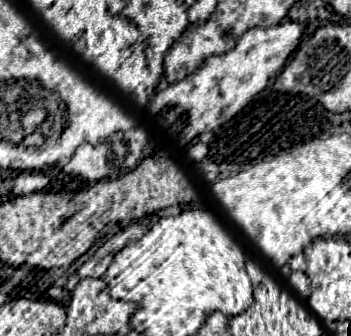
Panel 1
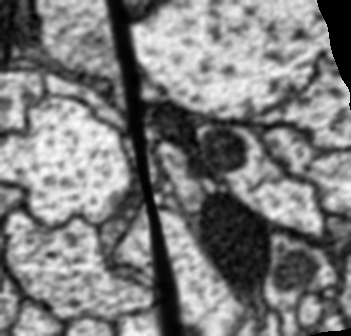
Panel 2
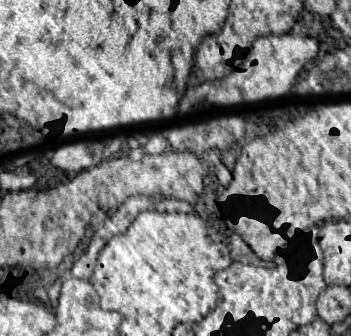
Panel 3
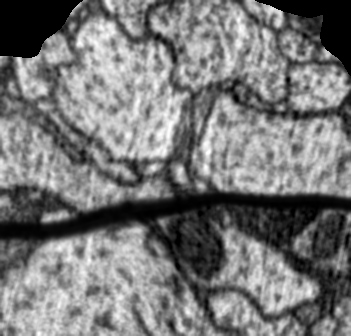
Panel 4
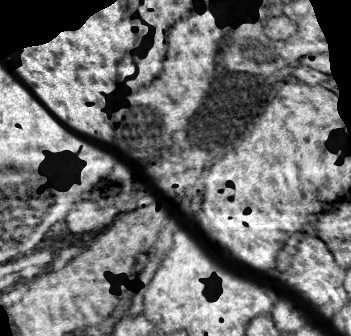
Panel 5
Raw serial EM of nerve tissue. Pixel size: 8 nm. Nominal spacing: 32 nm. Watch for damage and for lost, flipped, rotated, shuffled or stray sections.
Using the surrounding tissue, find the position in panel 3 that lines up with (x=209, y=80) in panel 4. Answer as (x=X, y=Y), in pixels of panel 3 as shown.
(x=249, y=269)

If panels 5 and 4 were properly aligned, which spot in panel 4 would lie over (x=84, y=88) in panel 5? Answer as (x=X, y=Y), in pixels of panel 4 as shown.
(x=174, y=315)

